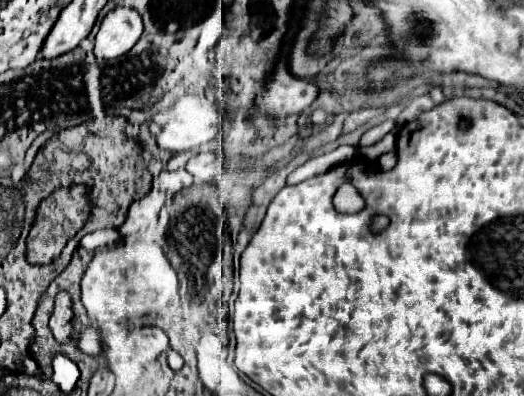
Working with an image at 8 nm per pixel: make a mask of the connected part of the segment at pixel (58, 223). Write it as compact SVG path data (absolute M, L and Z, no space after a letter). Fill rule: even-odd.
M75 184L65 190L55 190L47 200L43 200L37 209L34 224L27 240L27 260L31 264L49 264L55 262L65 244L85 226L93 210L93 202L89 198L89 190L83 184ZM51 204L55 208L51 208Z

